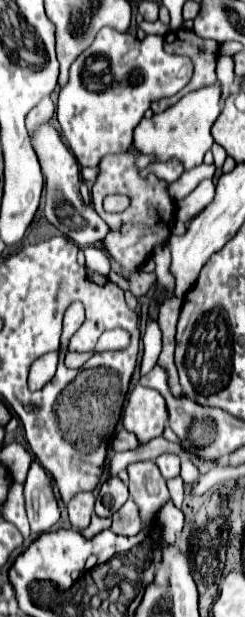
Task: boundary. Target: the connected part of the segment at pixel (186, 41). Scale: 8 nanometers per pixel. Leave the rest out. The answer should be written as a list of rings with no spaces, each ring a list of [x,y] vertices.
[[[172,30],[164,36],[164,50],[168,54],[178,54],[178,56],[188,56],[194,62],[194,74],[192,80],[174,96],[156,100],[152,104],[154,112],[164,112],[170,108],[174,102],[178,102],[184,94],[198,90],[202,86],[208,86],[216,82],[216,58],[218,58],[218,44],[212,40],[200,40],[192,30]]]

